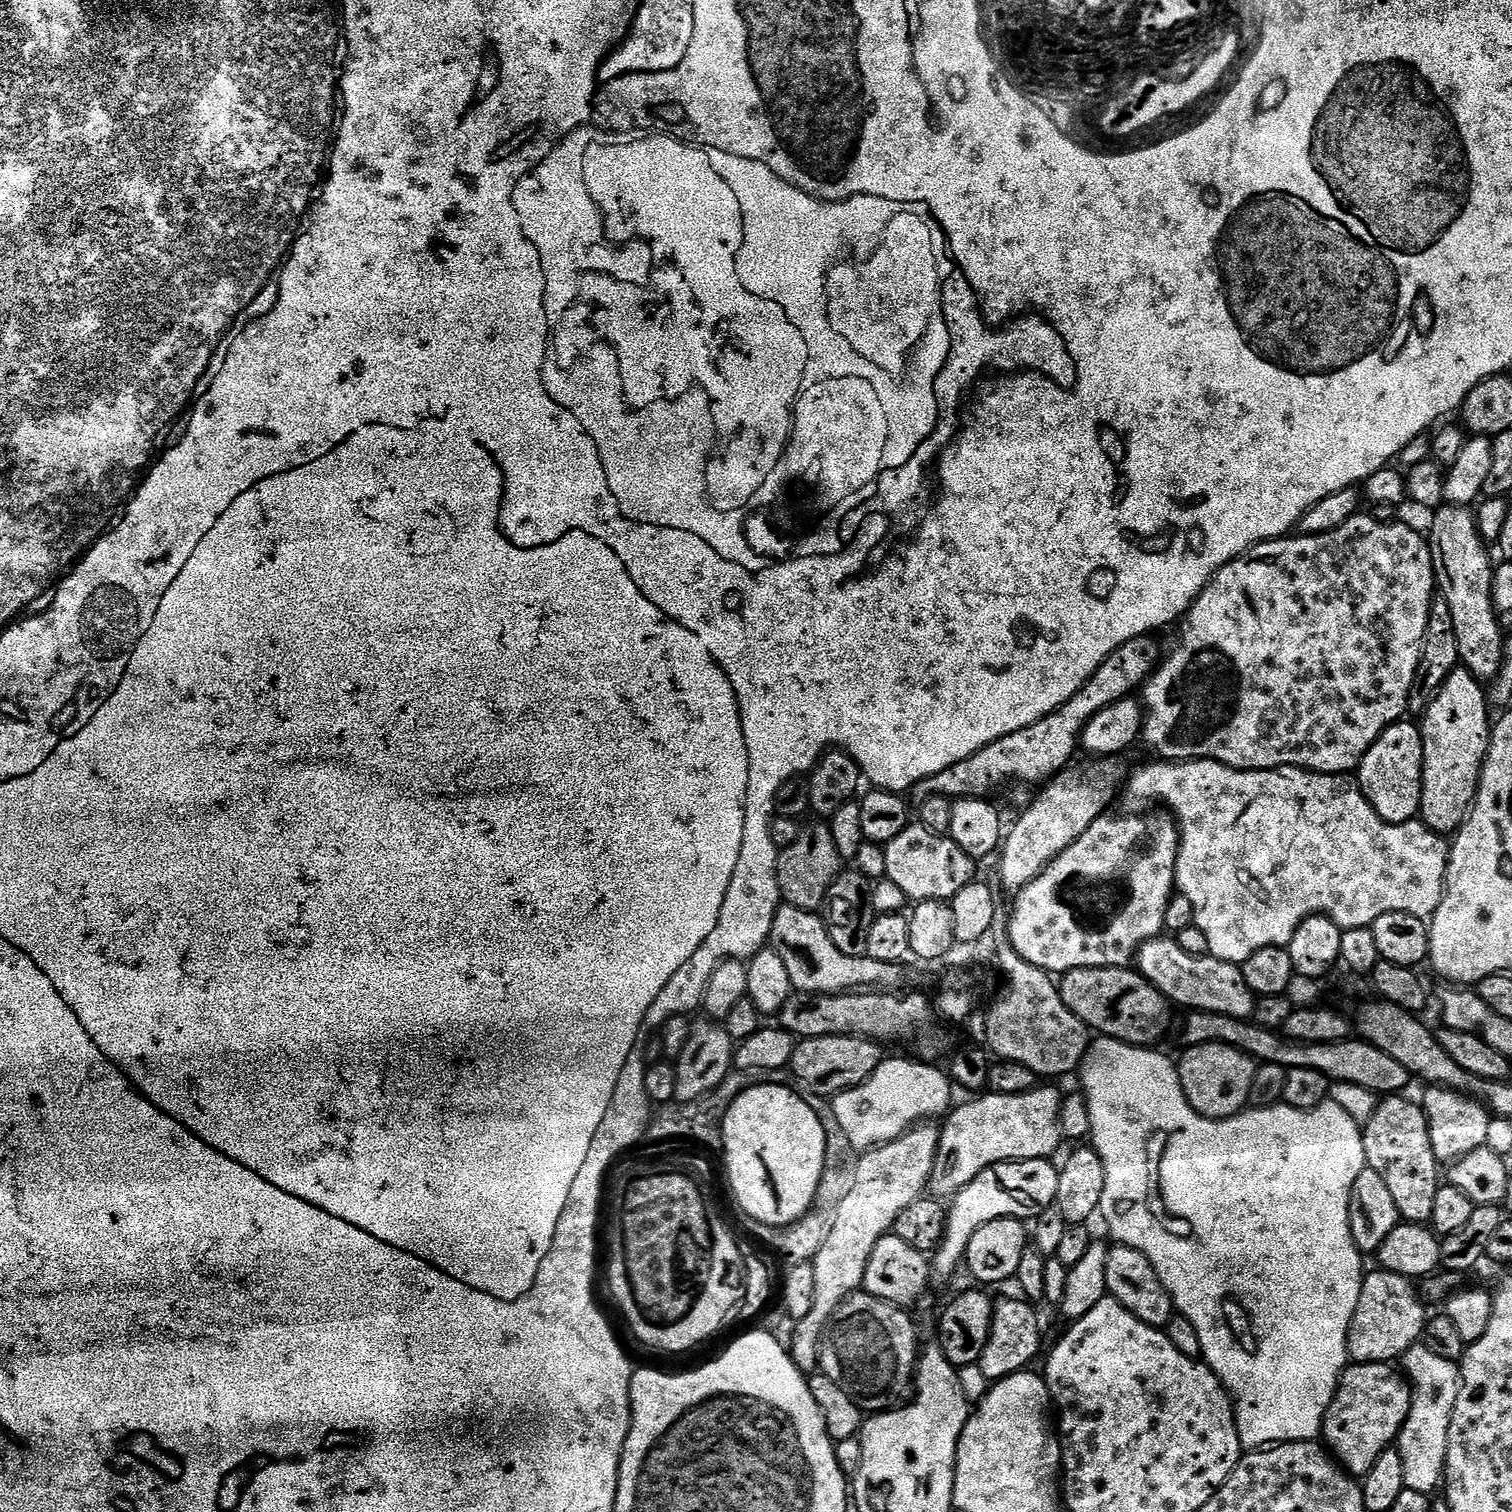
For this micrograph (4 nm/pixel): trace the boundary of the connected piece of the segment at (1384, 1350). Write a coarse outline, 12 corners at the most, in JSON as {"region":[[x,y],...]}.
{"region":[[1369,1271],[1348,1359],[1396,1362],[1429,1313],[1413,1281]]}

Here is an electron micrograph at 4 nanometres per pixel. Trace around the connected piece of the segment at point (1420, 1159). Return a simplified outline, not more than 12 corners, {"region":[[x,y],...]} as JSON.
{"region":[[1388,1094],[1364,1162],[1401,1221],[1427,1225],[1442,1186],[1423,1107]]}

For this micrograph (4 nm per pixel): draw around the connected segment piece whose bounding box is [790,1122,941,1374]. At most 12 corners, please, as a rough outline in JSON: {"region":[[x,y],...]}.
{"region":[[921,1122],[867,1149],[838,1222],[810,1262],[814,1306],[792,1361],[820,1368],[832,1315],[870,1254],[929,1191],[941,1134]]}

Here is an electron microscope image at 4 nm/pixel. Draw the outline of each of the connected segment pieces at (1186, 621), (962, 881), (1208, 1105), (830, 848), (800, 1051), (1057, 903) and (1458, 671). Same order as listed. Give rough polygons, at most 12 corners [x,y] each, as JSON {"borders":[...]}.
{"borders":[[[1427,539],[1223,564],[1142,689],[1164,762],[1348,774],[1408,712]],[[909,823],[889,844],[887,880],[909,901],[950,902],[977,879],[951,835]],[[1228,1044],[1178,1060],[1199,1116],[1229,1120],[1249,1107],[1257,1061]],[[824,822],[776,858],[784,904],[816,912],[842,871]],[[863,1036],[801,1039],[790,1072],[831,1098],[864,1084],[885,1049]],[[1171,812],[1098,817],[1019,892],[1017,954],[1126,968],[1177,891]],[[1458,666],[1422,714],[1419,819],[1452,834],[1490,743],[1486,688]]]}

